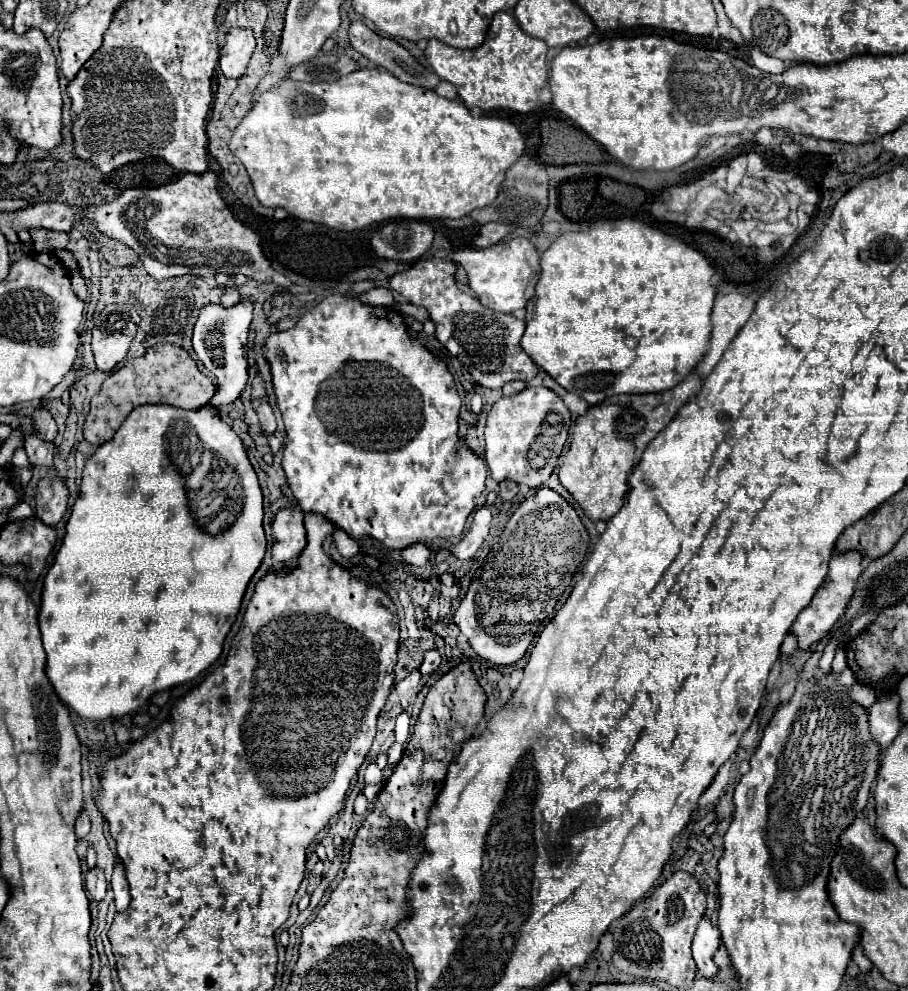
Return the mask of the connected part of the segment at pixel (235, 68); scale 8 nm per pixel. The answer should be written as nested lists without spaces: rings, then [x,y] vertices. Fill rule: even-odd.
[[[230,29],[226,35],[226,43],[220,51],[220,69],[226,77],[238,79],[244,75],[246,65],[256,47],[254,33],[250,29]]]

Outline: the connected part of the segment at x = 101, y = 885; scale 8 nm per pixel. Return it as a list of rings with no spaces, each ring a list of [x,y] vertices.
[[[94,867],[86,873],[86,889],[96,901],[102,901],[106,897],[106,887],[108,887],[108,883],[106,883],[104,871],[100,867]]]

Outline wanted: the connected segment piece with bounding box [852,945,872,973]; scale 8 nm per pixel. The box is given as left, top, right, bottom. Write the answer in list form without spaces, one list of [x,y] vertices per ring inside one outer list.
[[[856,945],[856,947],[854,947],[854,951],[852,951],[852,961],[860,967],[860,971],[862,971],[862,973],[868,973],[868,971],[872,969],[870,959],[862,953],[862,947],[860,947],[860,945]]]

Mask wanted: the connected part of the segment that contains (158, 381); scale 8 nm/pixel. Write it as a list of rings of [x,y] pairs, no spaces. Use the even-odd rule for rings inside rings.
[[[166,343],[150,347],[142,357],[128,359],[116,373],[112,373],[104,383],[100,393],[90,403],[90,413],[84,421],[84,439],[94,445],[102,445],[114,437],[124,419],[134,407],[152,403],[152,405],[170,405],[178,409],[200,409],[208,405],[214,395],[216,385],[206,377],[190,353],[178,345]]]

